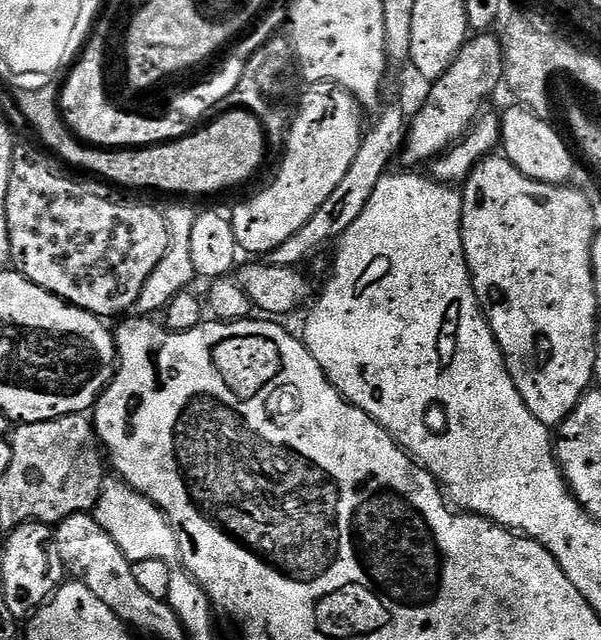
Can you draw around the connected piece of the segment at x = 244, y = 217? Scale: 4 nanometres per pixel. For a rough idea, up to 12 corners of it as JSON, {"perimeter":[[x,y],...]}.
{"perimeter":[[348,90],[298,99],[275,179],[229,217],[277,247],[332,196],[365,126]]}

